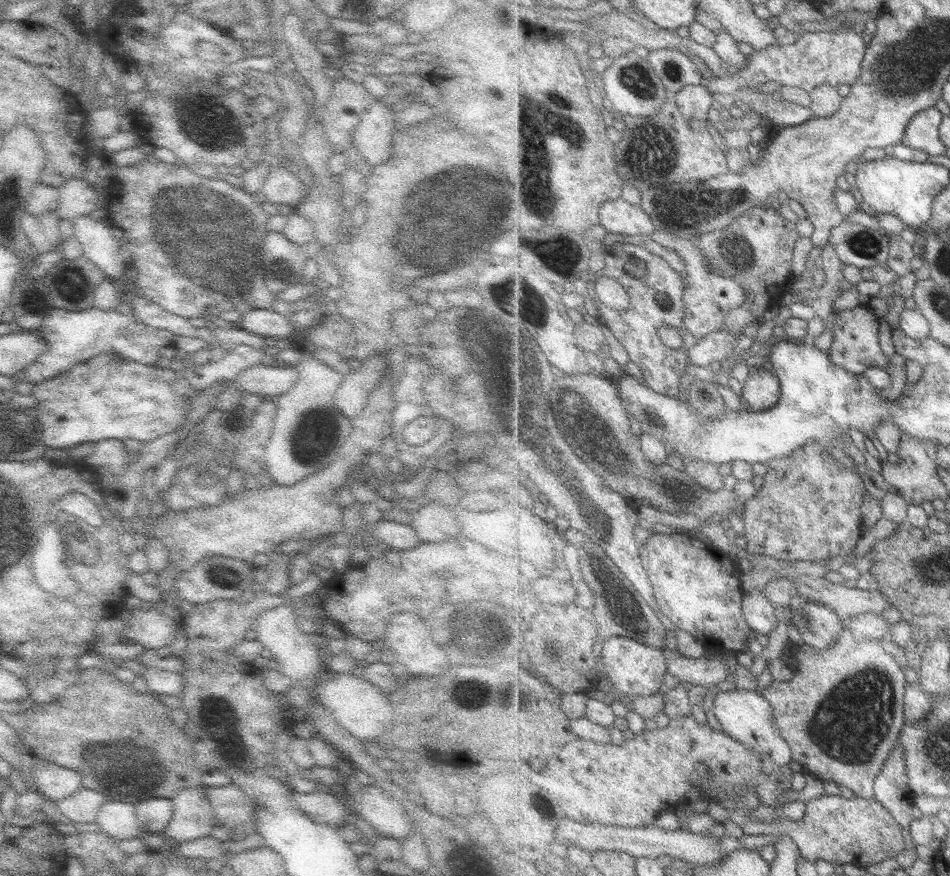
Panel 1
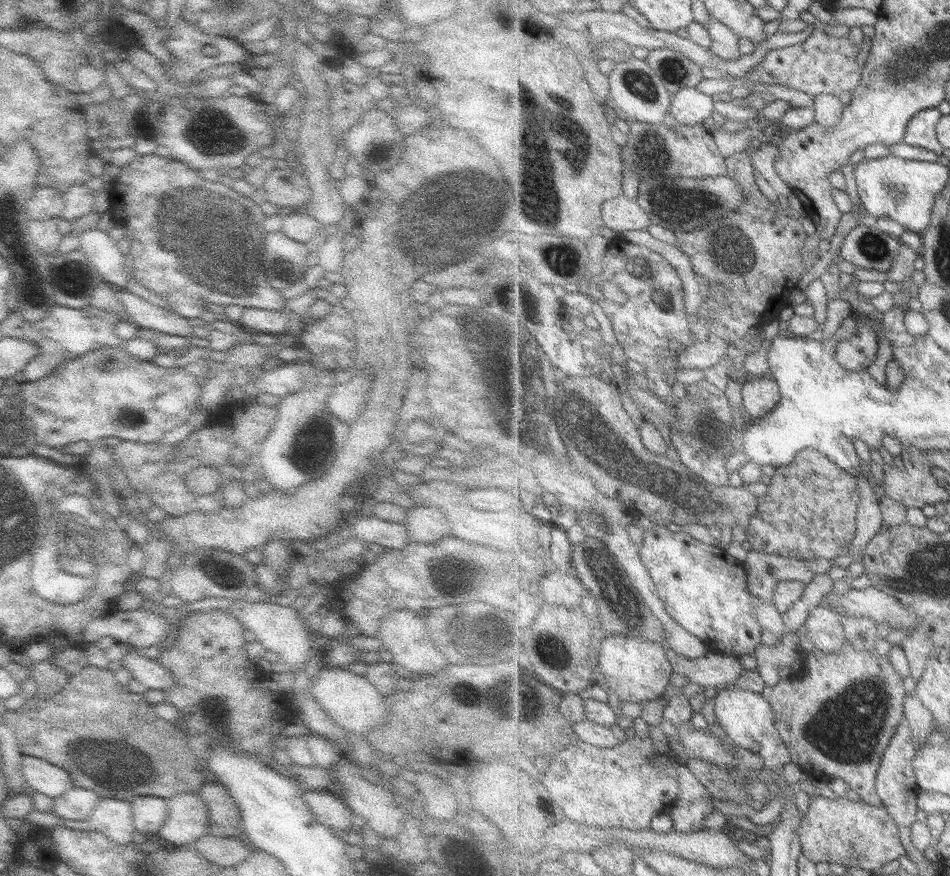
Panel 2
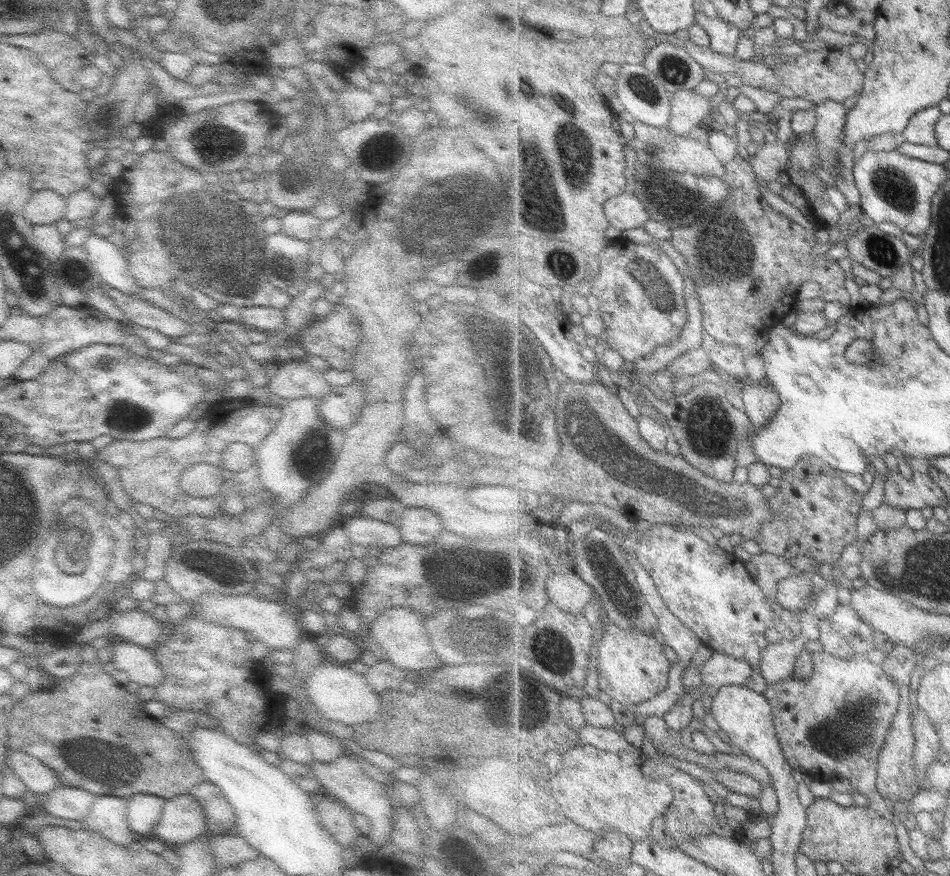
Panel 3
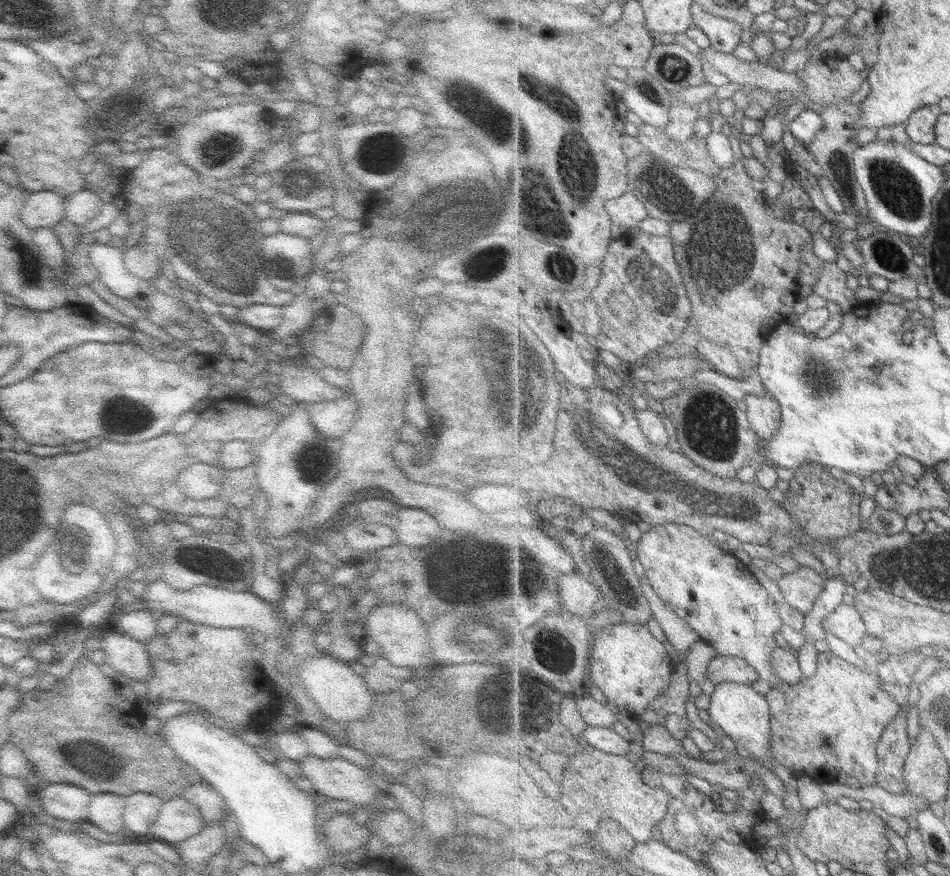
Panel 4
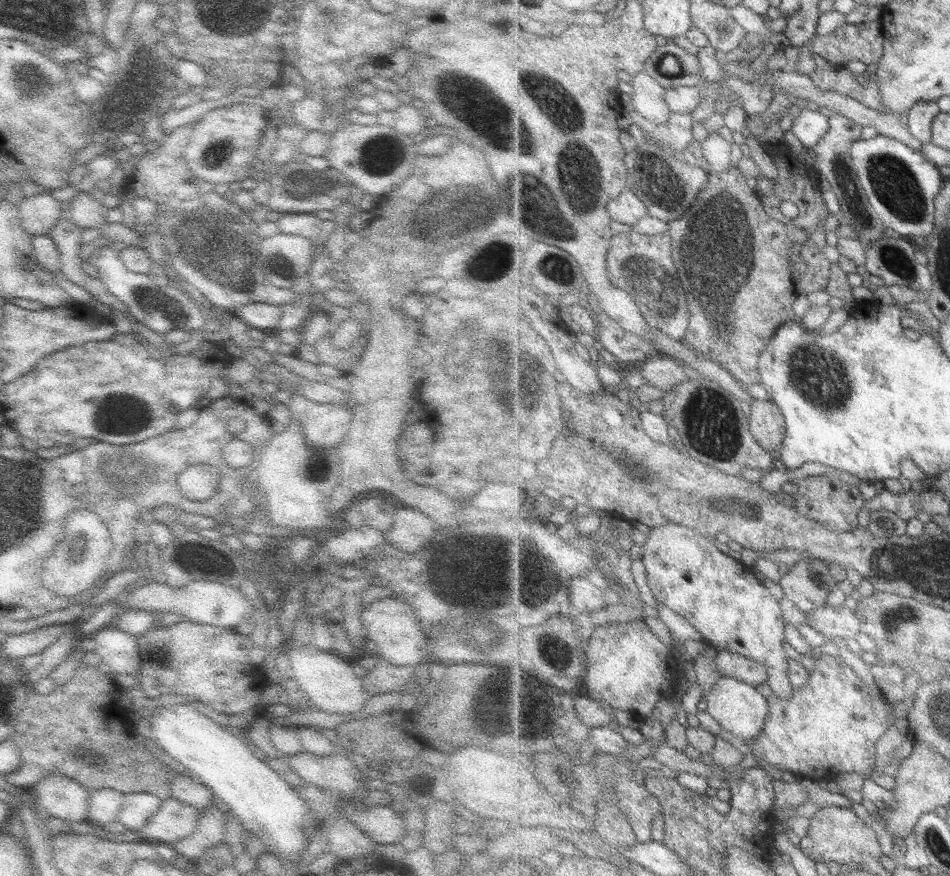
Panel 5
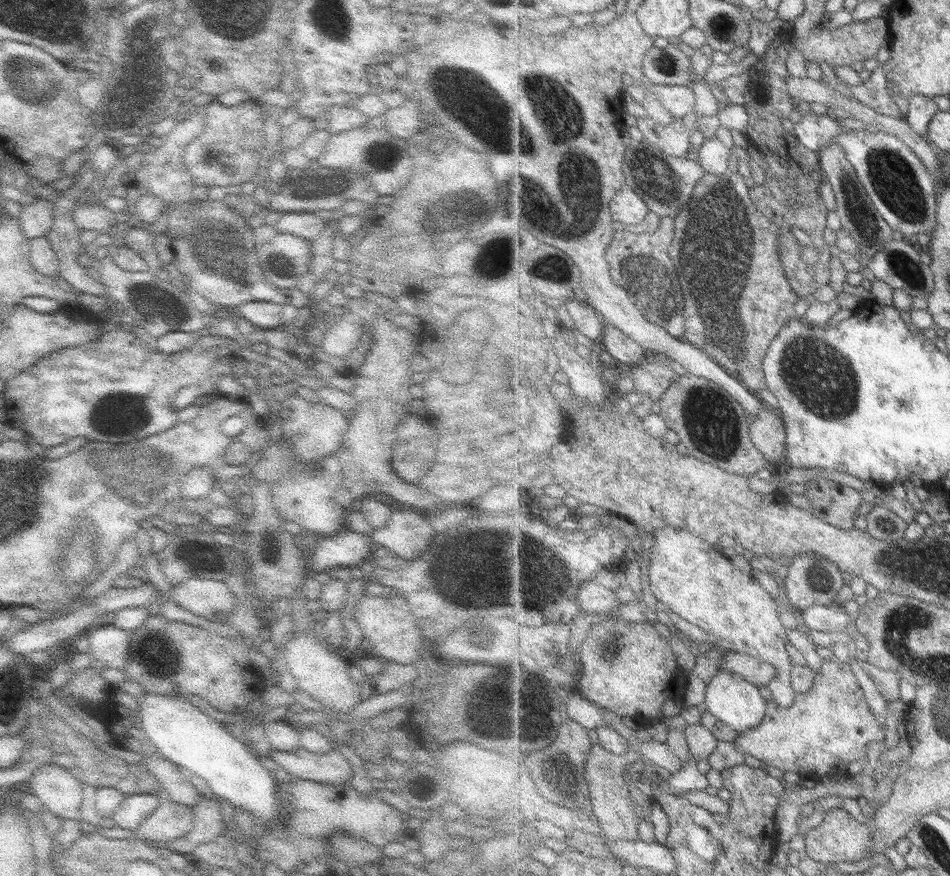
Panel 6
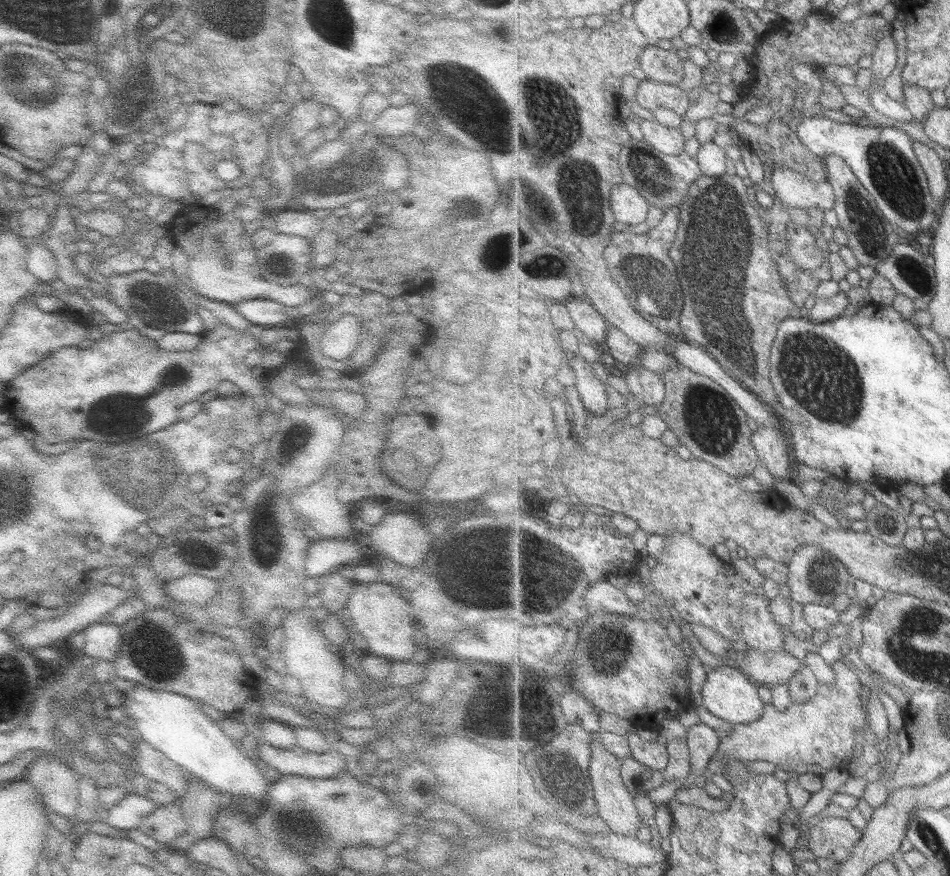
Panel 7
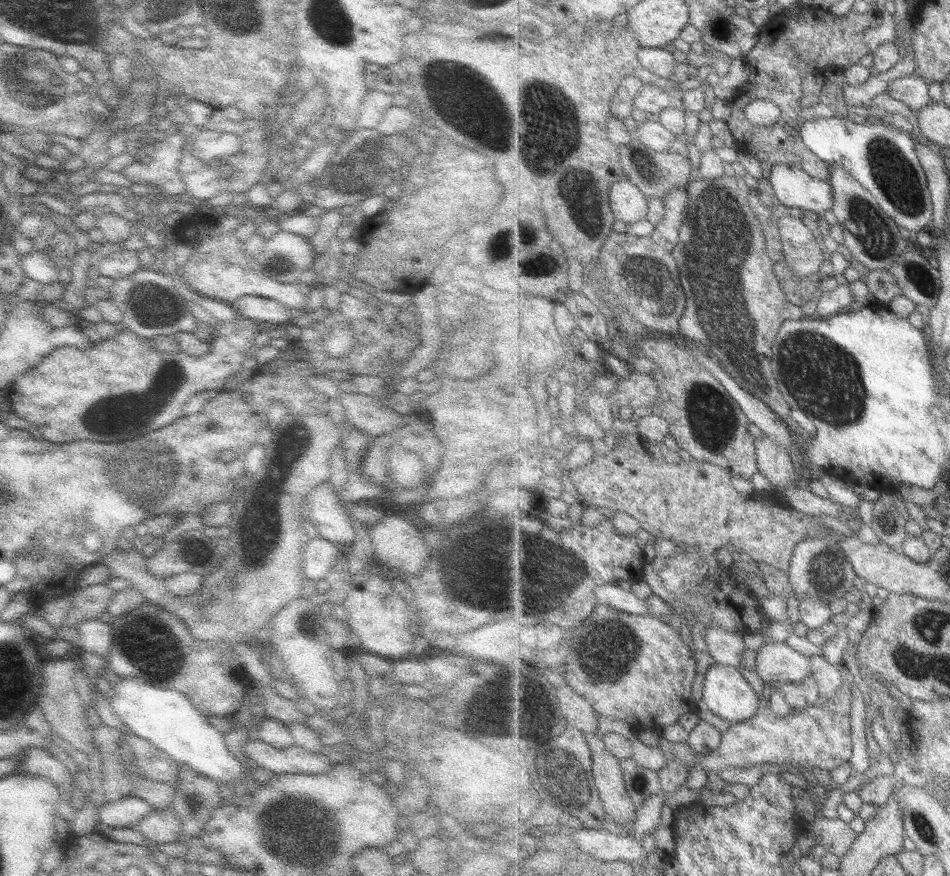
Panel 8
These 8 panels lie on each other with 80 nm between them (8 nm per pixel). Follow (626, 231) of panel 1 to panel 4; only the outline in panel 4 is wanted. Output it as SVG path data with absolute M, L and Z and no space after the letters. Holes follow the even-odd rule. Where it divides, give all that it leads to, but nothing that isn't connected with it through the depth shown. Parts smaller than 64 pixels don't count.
M627 191L619 198L608 200L606 208L614 224L624 226L629 230L637 227L642 220L649 217L645 203L641 202L631 191Z

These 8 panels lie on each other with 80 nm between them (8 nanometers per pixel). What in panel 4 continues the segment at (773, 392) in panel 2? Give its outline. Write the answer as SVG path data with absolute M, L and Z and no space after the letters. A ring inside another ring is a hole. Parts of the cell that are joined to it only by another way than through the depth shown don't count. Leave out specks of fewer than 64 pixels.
M750 394L743 401L752 430L761 442L771 441L779 431L782 421L782 406L770 394Z

